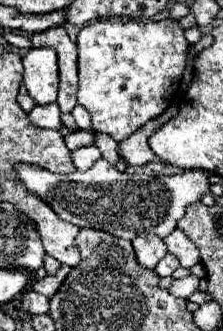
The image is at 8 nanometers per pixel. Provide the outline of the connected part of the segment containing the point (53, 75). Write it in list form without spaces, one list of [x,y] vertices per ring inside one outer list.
[[[33,48],[23,56],[23,84],[37,104],[57,100],[57,54],[51,48]]]

